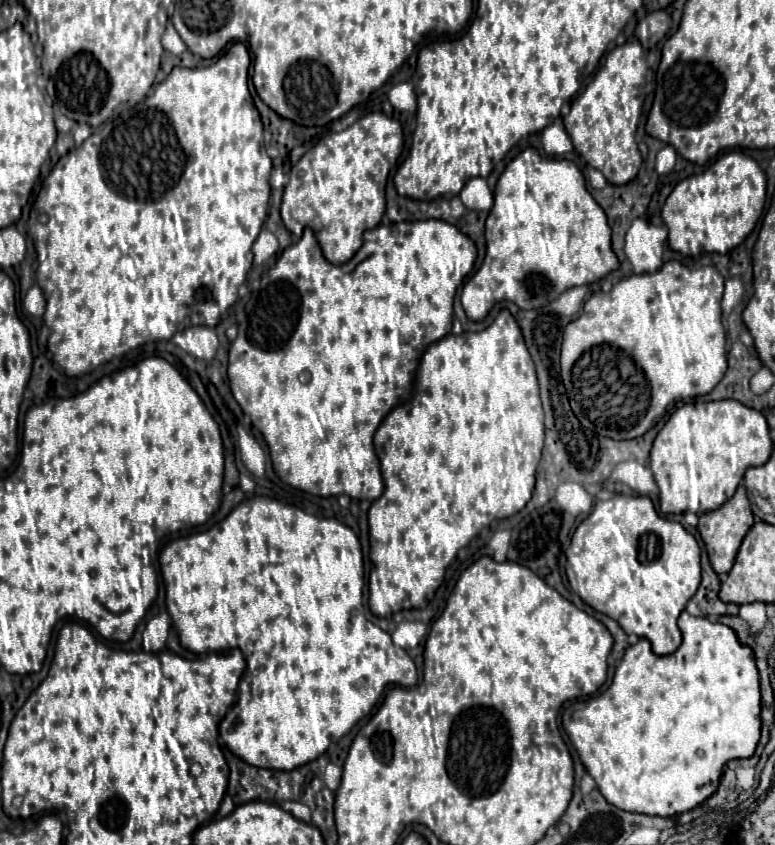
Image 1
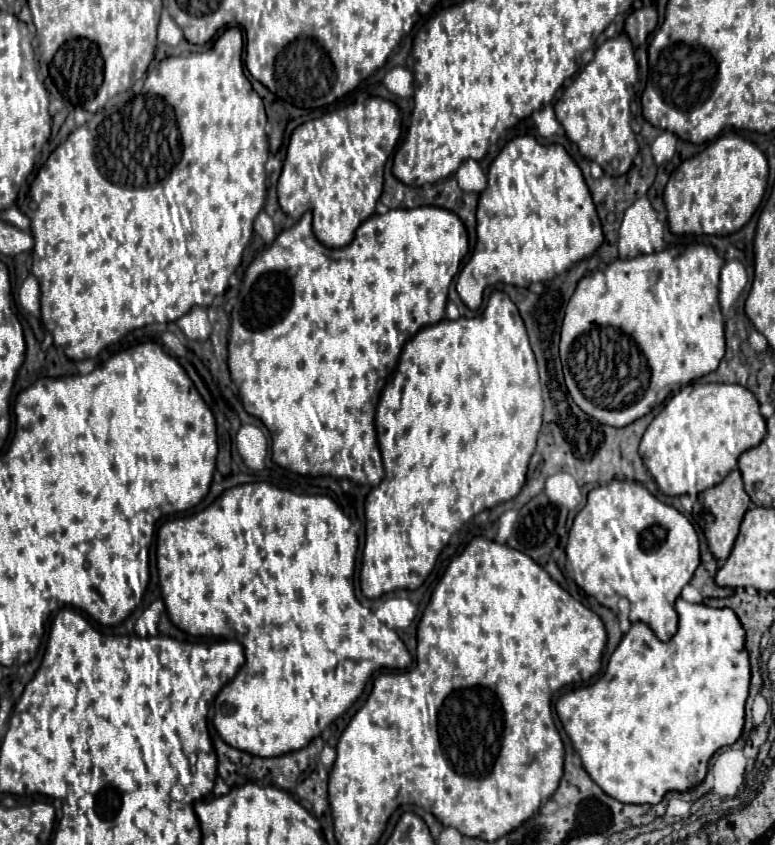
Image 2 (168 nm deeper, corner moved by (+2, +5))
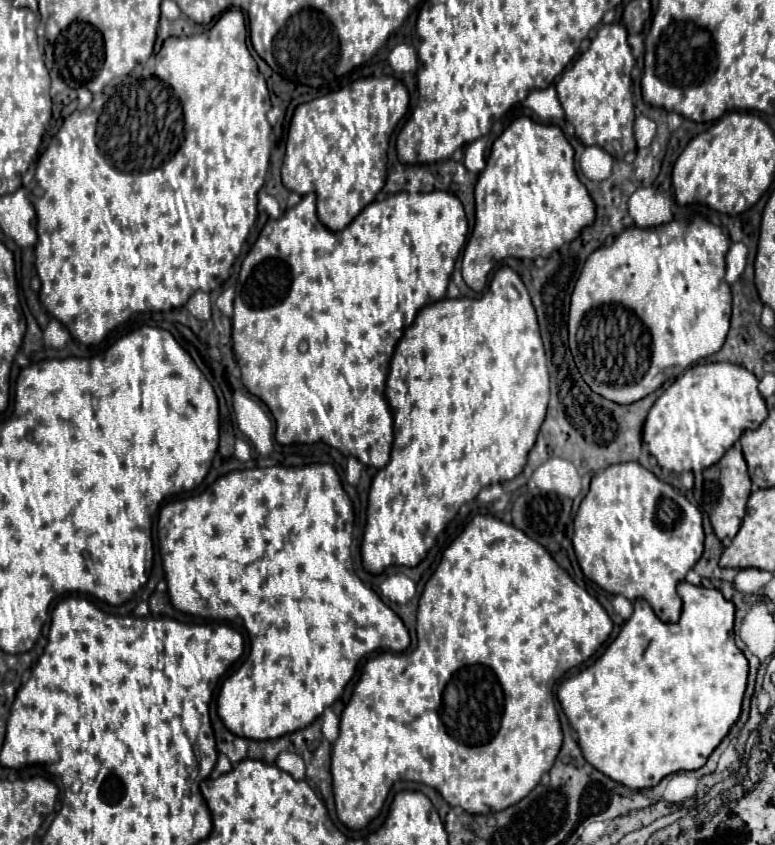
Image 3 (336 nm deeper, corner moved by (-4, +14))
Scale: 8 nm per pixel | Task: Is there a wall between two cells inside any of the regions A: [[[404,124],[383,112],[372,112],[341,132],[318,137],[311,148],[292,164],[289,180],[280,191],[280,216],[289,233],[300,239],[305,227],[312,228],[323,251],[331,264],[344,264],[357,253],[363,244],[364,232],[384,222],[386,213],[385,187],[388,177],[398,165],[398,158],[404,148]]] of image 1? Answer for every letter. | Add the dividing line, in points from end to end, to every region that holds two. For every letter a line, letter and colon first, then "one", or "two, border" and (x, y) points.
A: one

